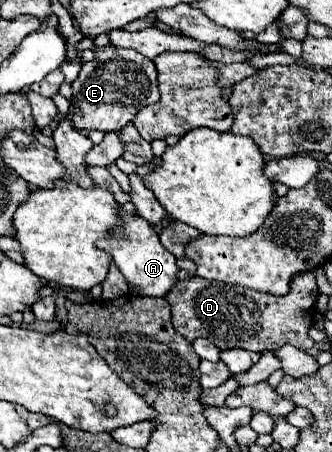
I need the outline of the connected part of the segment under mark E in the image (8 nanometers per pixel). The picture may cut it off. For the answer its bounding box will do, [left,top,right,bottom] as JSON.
[72,44,158,130]

